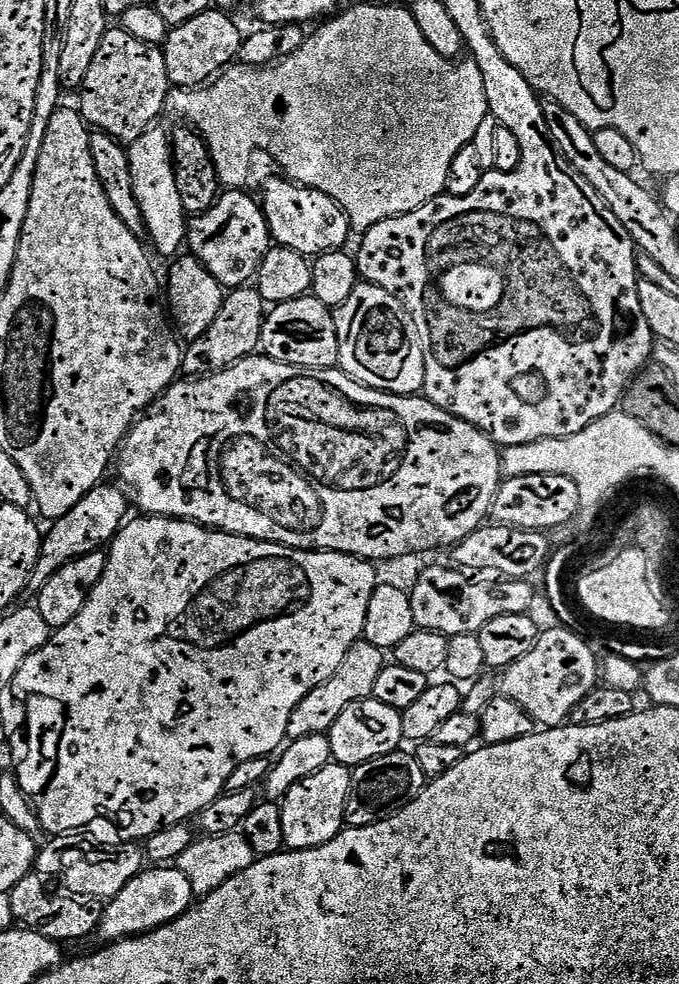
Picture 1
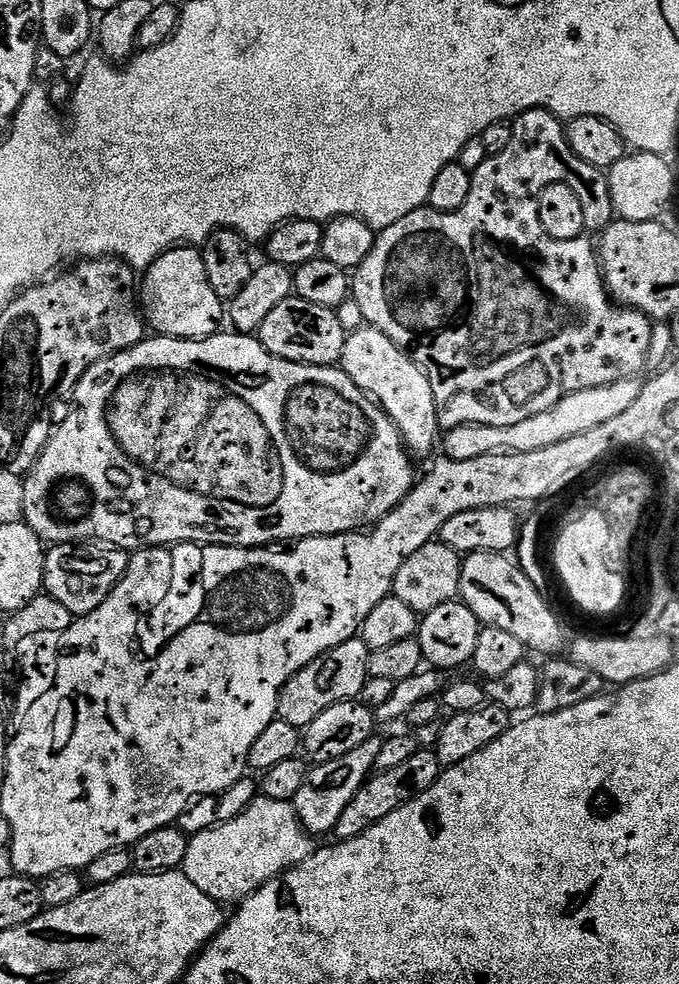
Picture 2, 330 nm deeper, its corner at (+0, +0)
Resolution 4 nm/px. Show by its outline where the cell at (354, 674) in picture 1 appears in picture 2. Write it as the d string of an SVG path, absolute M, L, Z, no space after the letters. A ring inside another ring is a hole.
M353 638L342 642L342 646L334 646L326 654L314 658L314 662L307 664L280 691L276 715L281 720L290 722L290 726L306 729L322 710L330 710L330 706L341 704L347 700L356 700L360 691L364 689L368 675L368 654L370 649L362 638Z

